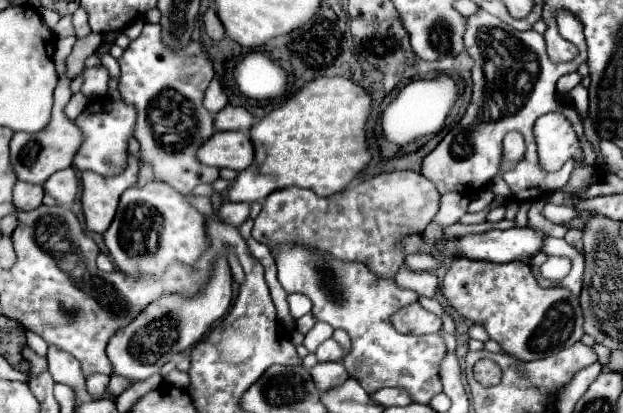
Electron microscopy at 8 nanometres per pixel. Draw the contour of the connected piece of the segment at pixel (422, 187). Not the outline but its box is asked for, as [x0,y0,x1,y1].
[252,170,440,276]

